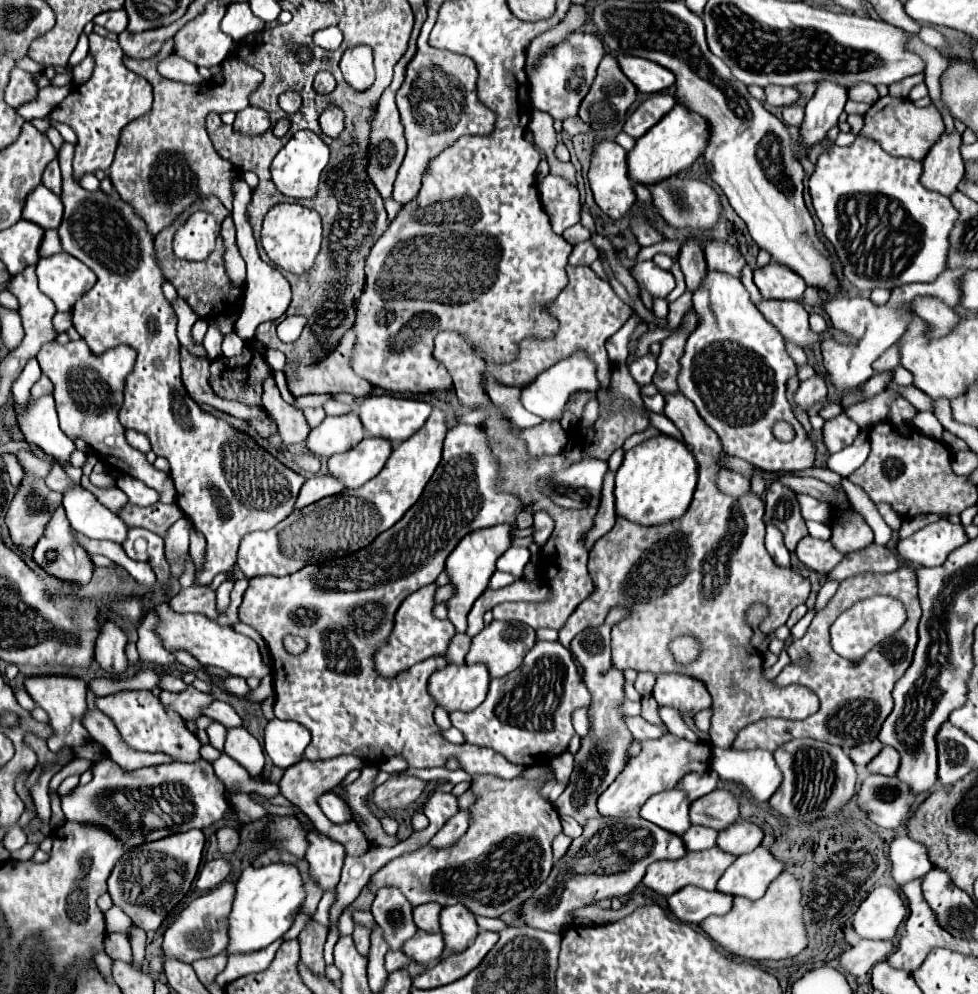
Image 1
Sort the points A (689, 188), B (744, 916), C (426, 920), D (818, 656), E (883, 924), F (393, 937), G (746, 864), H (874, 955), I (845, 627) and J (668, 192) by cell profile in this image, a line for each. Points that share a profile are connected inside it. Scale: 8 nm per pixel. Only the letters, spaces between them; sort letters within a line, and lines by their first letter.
A J
B
C
D
E
F
G
H
I

